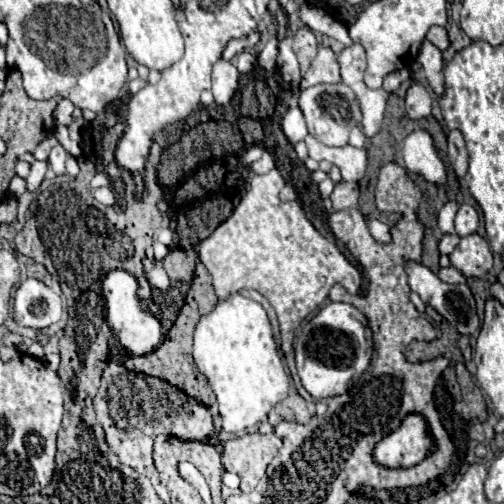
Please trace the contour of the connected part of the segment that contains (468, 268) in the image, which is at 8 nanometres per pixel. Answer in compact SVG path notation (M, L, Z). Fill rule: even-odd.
M478 234L464 236L456 250L450 254L452 266L468 278L484 276L492 268L492 260L494 256L488 242Z

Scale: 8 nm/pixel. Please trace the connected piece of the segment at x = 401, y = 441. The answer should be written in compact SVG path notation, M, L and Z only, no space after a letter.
M408 414L400 428L374 448L374 460L386 468L412 468L434 450L434 438L422 414Z

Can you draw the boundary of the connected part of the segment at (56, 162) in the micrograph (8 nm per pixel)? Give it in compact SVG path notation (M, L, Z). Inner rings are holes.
M54 146L54 148L52 148L52 152L50 152L50 158L48 158L48 162L50 162L52 170L54 170L58 176L62 176L62 174L66 172L66 168L64 168L66 156L68 156L68 154L64 152L64 148L62 148L62 146Z

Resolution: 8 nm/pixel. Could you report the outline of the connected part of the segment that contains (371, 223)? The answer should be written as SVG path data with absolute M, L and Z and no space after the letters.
M364 218L368 228L370 228L370 234L378 240L378 242L390 242L390 228L386 224L382 224L380 220L372 220L372 218Z

